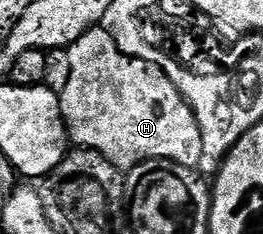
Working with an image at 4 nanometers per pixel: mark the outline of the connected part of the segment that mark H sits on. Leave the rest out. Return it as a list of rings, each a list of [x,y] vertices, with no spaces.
[[[103,27],[92,28],[67,50],[71,58],[71,79],[67,90],[59,93],[65,130],[77,148],[89,148],[103,154],[116,168],[128,170],[148,160],[170,160],[179,166],[196,169],[203,155],[203,136],[194,105],[175,88],[164,70],[143,58],[129,57],[119,50],[115,38]]]

